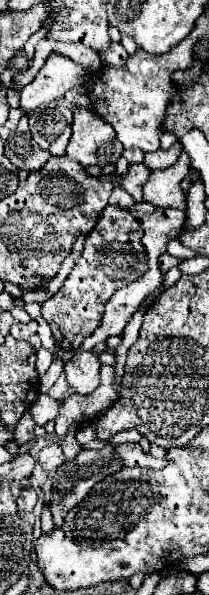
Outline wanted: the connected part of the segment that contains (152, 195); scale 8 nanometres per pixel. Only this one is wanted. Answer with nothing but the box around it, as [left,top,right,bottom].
[144,150,190,210]

